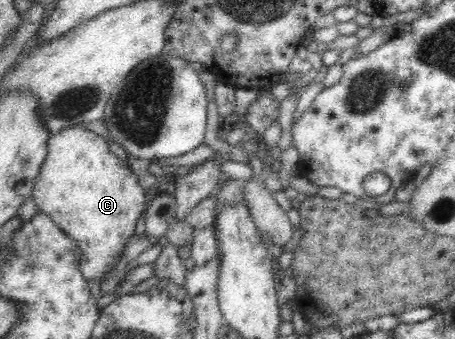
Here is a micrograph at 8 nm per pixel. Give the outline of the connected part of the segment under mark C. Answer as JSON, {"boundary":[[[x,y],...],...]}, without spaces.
{"boundary":[[[83,123],[61,129],[49,136],[47,154],[37,174],[30,198],[35,204],[35,211],[50,216],[57,226],[76,240],[81,251],[81,274],[91,284],[95,278],[101,278],[115,266],[117,256],[121,254],[127,240],[135,234],[135,224],[146,208],[143,188],[127,162],[111,151],[107,140],[87,129]]]}

